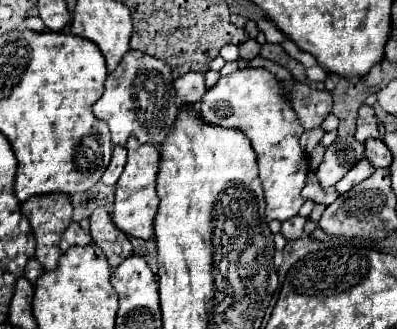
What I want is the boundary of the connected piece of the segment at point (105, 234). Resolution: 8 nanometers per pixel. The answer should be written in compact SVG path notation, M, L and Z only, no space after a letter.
M97 207L91 213L89 221L91 221L93 243L103 249L103 253L107 255L107 259L113 267L117 267L129 255L133 255L133 247L131 247L129 237L113 227L107 207Z

